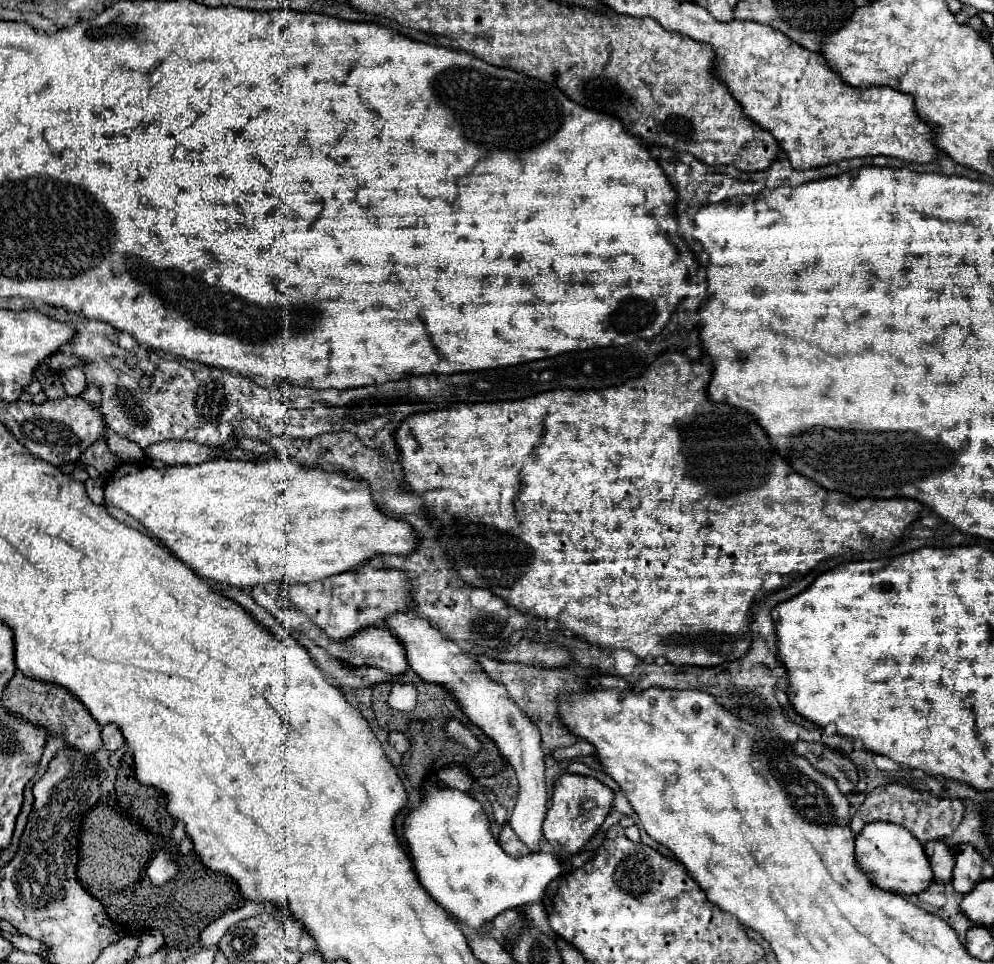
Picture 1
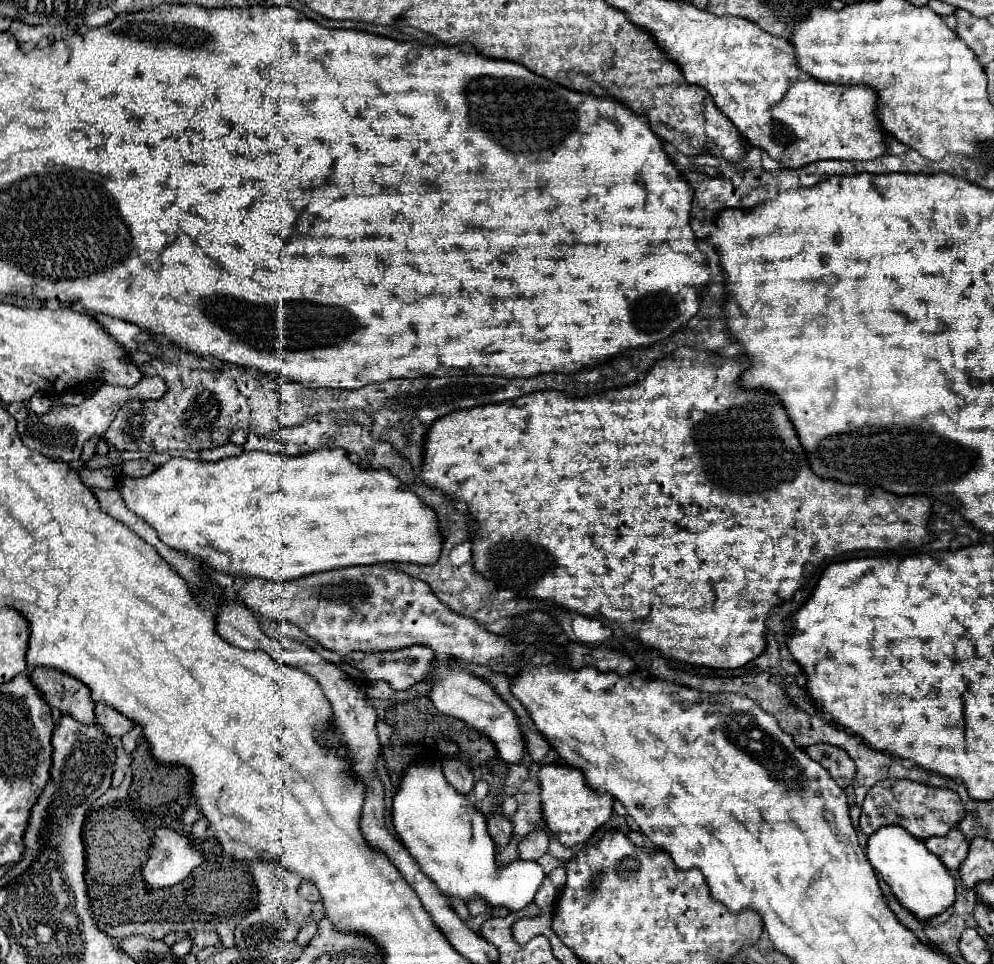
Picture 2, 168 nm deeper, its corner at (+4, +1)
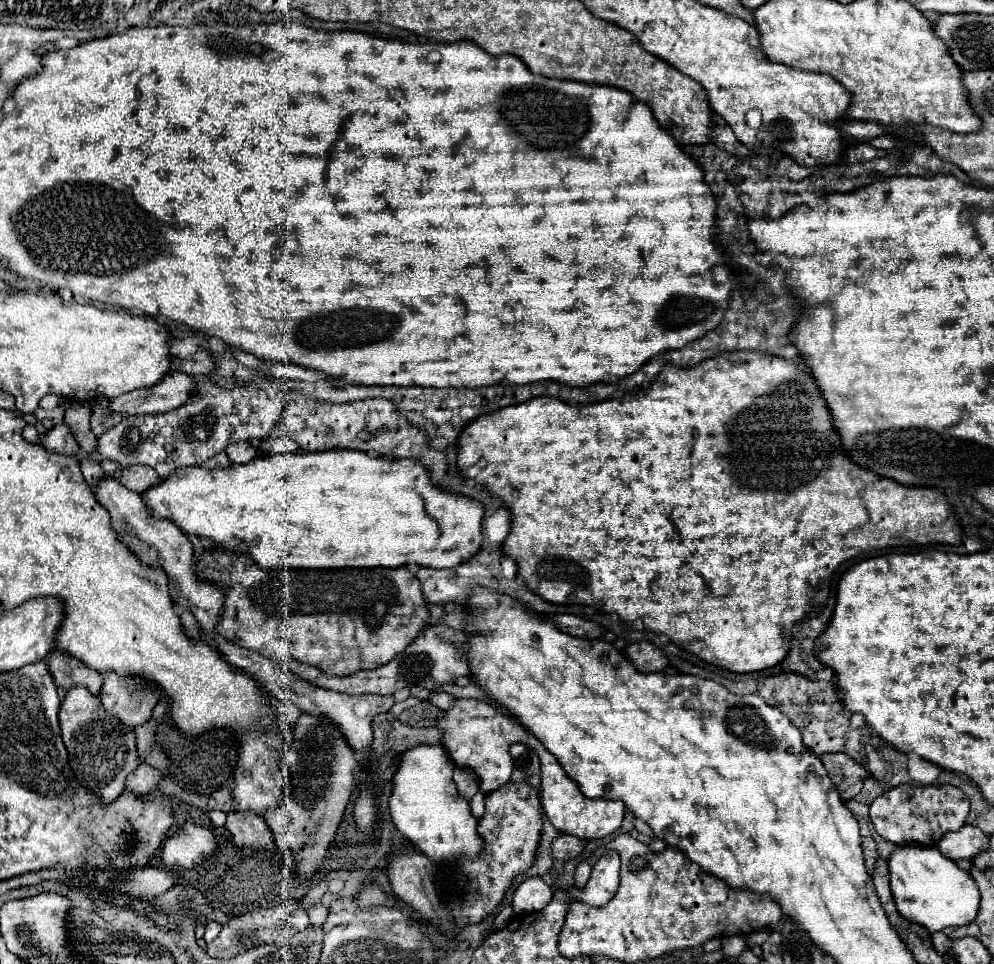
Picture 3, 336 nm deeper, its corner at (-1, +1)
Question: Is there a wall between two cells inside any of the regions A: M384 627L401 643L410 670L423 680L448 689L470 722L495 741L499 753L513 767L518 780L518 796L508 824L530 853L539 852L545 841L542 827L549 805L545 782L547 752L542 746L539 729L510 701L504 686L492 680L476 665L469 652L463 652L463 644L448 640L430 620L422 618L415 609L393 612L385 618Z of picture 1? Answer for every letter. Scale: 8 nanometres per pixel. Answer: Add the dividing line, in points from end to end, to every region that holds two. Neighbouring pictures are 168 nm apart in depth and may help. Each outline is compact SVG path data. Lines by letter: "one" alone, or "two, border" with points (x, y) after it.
A: one

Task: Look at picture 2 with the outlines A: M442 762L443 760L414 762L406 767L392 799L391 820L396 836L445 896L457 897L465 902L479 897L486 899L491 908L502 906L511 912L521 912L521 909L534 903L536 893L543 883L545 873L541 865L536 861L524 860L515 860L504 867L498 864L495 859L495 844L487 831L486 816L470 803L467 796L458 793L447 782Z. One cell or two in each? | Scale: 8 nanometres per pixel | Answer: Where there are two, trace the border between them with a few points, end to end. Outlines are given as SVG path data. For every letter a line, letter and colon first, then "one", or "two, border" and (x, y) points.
A: one

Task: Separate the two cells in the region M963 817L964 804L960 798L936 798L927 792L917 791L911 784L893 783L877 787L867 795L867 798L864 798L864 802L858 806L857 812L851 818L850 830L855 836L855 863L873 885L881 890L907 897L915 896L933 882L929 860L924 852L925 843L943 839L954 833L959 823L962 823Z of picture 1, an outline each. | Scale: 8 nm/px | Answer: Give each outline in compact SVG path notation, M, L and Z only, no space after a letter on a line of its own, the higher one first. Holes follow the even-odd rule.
M893 783L875 788L867 798L864 798L864 802L858 806L857 812L851 818L850 830L856 836L867 823L890 822L906 828L913 837L925 845L927 842L940 840L954 833L959 823L962 823L963 817L964 804L960 798L936 798L927 792L917 791L911 784Z
M890 822L867 823L854 837L854 857L857 867L881 890L911 897L927 889L933 882L924 845L909 830Z

